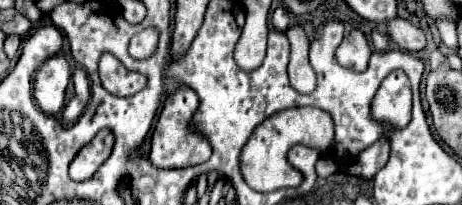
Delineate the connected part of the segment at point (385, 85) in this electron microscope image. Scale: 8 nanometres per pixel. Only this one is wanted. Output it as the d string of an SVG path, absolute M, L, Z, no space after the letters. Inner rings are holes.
M393 70L382 81L373 98L371 116L375 122L402 129L411 120L411 109L412 91L409 79L401 70Z

